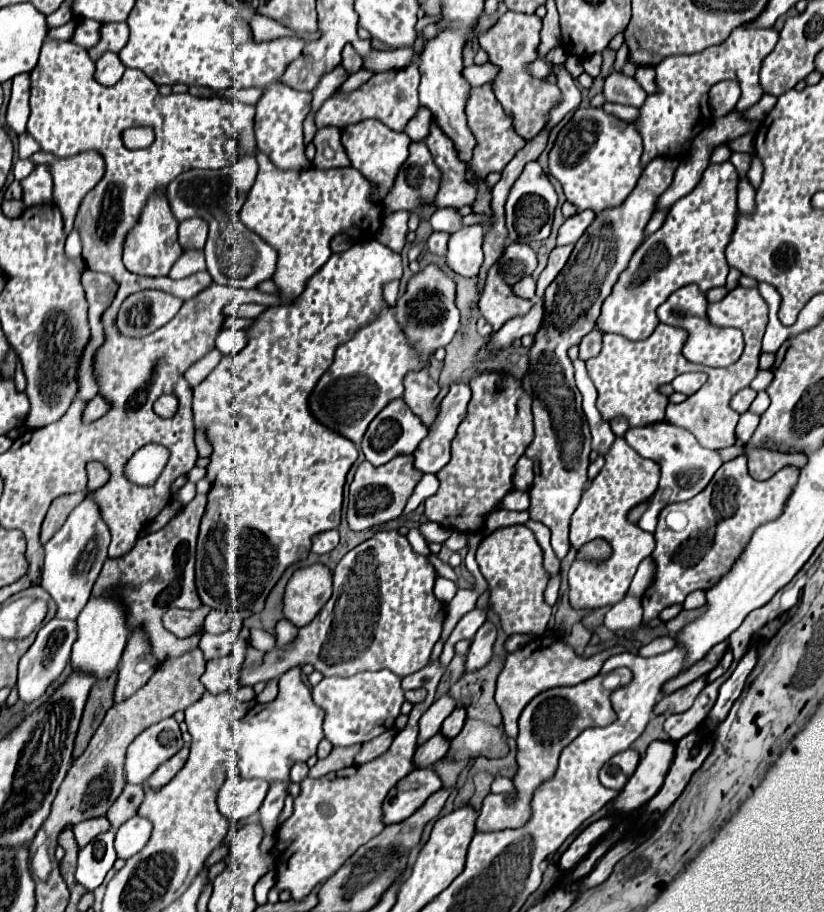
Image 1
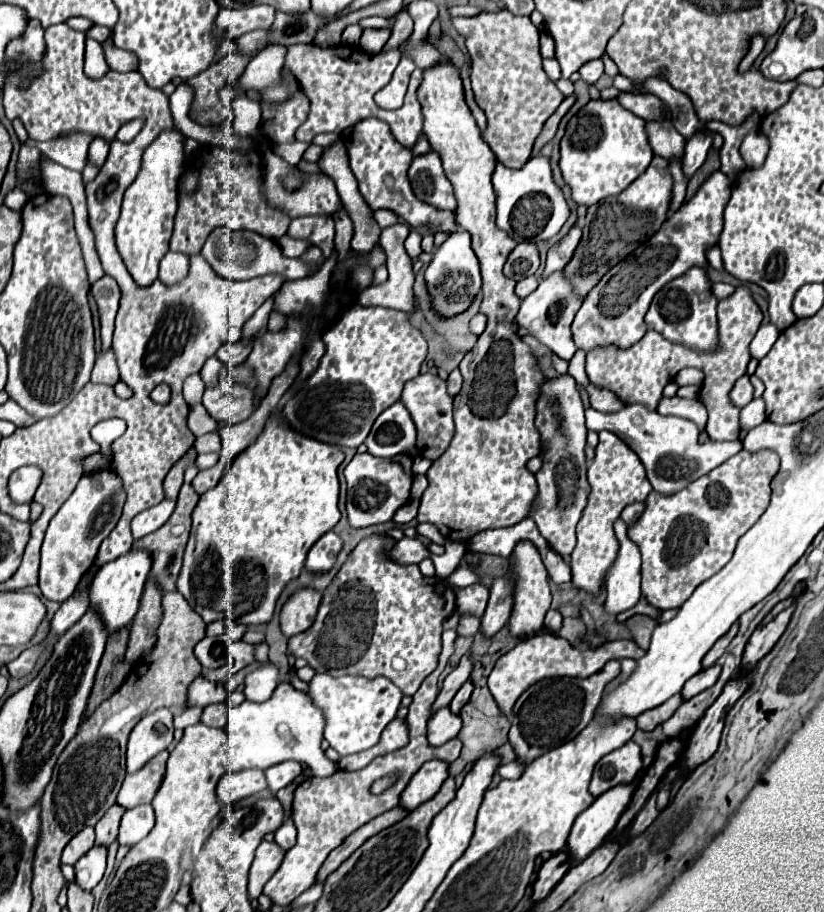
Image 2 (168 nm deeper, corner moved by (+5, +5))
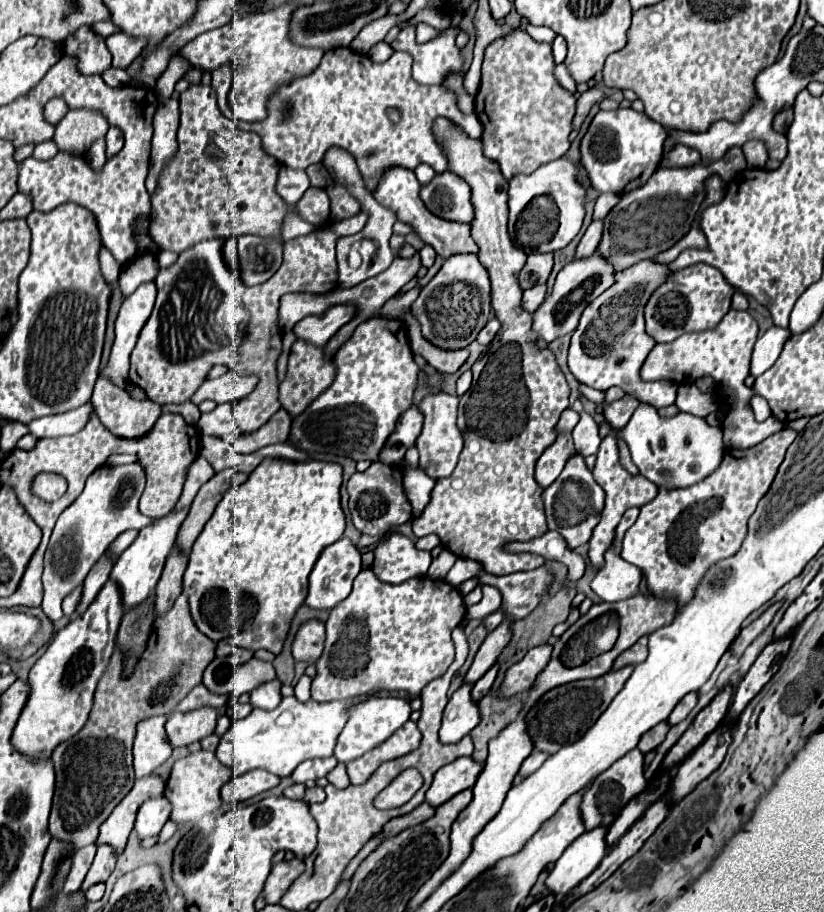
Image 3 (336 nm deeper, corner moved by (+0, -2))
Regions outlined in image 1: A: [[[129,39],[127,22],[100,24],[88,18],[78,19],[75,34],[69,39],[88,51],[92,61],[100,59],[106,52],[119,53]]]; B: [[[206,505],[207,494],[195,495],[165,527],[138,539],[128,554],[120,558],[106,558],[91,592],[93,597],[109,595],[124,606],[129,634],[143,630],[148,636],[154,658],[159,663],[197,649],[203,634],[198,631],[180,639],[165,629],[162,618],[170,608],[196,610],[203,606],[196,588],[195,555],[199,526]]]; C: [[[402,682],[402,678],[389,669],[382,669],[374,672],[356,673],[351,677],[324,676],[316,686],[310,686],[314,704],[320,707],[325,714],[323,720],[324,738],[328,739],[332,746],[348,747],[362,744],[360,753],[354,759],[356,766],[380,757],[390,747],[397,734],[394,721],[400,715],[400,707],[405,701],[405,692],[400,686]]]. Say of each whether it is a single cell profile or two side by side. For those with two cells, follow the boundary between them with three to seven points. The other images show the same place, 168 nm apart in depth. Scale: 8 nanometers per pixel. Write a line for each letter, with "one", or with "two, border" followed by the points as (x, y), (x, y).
A: two, border (101, 24), (98, 30), (98, 40), (94, 45), (86, 49)
B: one
C: two, border (393, 728), (377, 736), (362, 744)

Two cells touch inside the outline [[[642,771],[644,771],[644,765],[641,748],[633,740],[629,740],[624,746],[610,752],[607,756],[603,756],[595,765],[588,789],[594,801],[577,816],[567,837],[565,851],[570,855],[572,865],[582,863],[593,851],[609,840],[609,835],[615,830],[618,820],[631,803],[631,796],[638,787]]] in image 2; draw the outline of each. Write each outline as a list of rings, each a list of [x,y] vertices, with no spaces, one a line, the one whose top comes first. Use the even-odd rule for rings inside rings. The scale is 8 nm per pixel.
[[[629,740],[621,748],[603,756],[595,765],[589,793],[593,799],[607,790],[621,784],[631,784],[644,771],[641,748],[635,741]]]
[[[637,777],[631,784],[621,784],[611,788],[611,790],[607,790],[607,792],[594,799],[591,806],[587,807],[582,814],[577,816],[571,831],[569,831],[565,849],[572,859],[572,865],[582,863],[593,851],[609,840],[609,835],[615,830],[618,820],[620,820],[627,806],[631,803],[631,796],[636,791],[639,782],[640,777]]]

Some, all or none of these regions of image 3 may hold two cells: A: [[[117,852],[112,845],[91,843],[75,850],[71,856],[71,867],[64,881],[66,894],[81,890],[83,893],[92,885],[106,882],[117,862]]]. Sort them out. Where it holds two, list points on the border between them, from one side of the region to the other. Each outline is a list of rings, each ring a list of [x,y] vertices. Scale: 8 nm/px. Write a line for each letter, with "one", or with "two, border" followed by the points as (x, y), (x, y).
A: two, border (97, 846), (91, 864), (81, 882), (81, 889)

